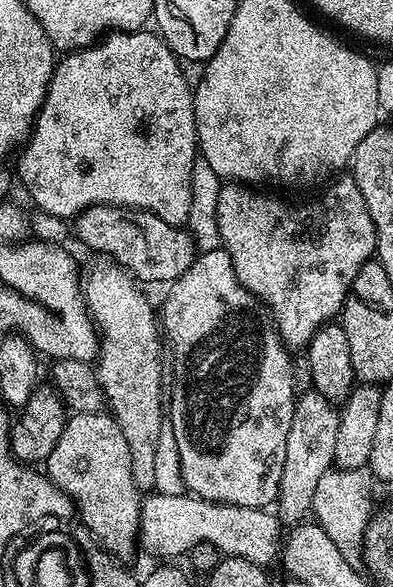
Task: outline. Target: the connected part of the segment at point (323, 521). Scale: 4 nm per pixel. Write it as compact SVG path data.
M368 466L353 470L332 467L321 477L314 494L312 512L316 522L332 538L334 545L341 552L342 559L348 561L355 570L360 570L364 566L364 533L375 509L373 485L375 478Z

